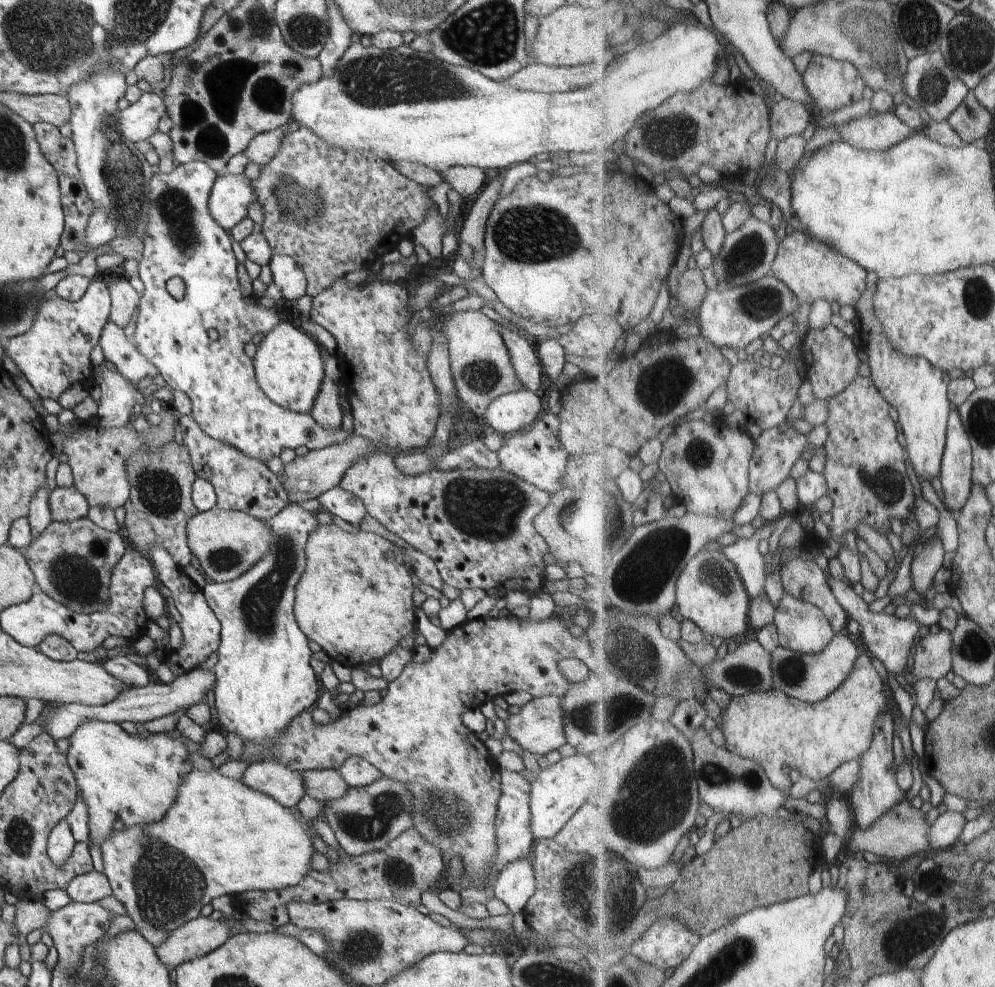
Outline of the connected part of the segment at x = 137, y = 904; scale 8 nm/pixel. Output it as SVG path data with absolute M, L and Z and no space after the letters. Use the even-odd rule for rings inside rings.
M192 769L183 778L178 785L174 804L171 804L169 811L160 820L143 825L130 825L122 830L111 832L110 836L107 836L101 844L103 873L108 877L112 895L126 908L128 916L135 924L134 930L138 931L150 944L153 944L154 948L170 934L170 931L200 916L202 907L205 904L210 904L217 896L242 894L246 891L277 891L302 883L306 873L311 869L310 861L312 852L315 850L311 836L317 834L312 827L312 822L308 822L300 812L294 812L294 808L283 807L271 796L252 790L241 780L225 777L218 773L217 769L212 772Z

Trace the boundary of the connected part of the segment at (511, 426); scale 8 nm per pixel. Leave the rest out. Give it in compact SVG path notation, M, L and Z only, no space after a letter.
M519 391L499 396L489 404L483 421L503 435L518 434L528 428L542 410L542 400L535 391Z

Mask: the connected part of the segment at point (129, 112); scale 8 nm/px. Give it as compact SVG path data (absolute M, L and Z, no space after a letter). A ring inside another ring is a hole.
M150 89L142 93L138 102L118 112L116 126L132 142L142 142L158 132L158 122L167 116L165 100Z

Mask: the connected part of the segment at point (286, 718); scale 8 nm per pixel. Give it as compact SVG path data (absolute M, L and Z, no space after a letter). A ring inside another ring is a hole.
M290 501L276 516L264 521L271 530L269 551L237 579L203 588L206 602L221 622L218 662L211 665L216 677L213 688L216 717L222 728L238 733L244 741L264 744L273 741L297 714L311 710L319 700L318 678L310 665L313 653L293 611L296 585L307 565L305 546L309 534L320 526L316 513Z

